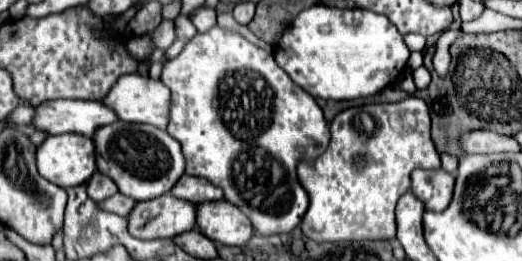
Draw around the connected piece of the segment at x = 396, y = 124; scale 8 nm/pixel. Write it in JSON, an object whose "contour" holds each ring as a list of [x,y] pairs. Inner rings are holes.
{"contour":[[[407,97],[399,103],[373,103],[373,105],[361,105],[361,107],[351,107],[351,109],[345,109],[341,113],[335,115],[333,123],[331,123],[331,141],[329,141],[329,147],[311,163],[305,163],[305,161],[299,161],[297,165],[297,175],[299,175],[299,181],[303,185],[303,189],[307,191],[309,195],[309,209],[307,209],[307,215],[303,217],[303,223],[301,223],[301,229],[303,233],[317,241],[317,243],[323,243],[323,241],[363,241],[363,239],[393,239],[395,237],[395,231],[397,231],[397,221],[395,221],[395,205],[397,205],[397,199],[409,189],[411,185],[411,171],[421,167],[421,169],[439,169],[441,167],[441,161],[439,161],[439,153],[431,141],[431,135],[429,135],[429,129],[431,129],[431,119],[429,119],[429,109],[427,109],[427,103],[419,97]]]}

